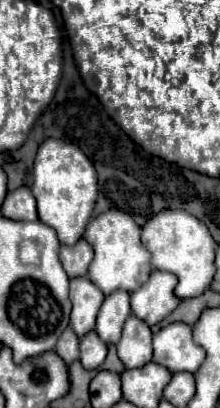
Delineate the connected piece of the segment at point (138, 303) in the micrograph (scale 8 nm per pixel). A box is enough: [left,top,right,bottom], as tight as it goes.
[131,272,179,326]

